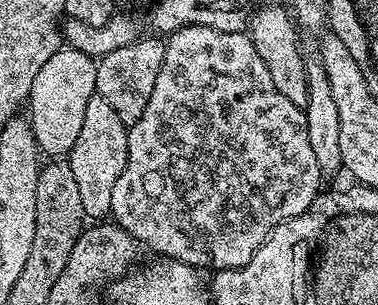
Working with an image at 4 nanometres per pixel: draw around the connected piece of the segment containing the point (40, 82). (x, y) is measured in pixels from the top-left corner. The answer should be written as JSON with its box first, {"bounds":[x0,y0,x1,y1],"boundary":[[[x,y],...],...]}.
{"bounds":[27,46,97,157],"boundary":[[[63,46],[51,54],[39,74],[35,74],[35,86],[31,86],[27,101],[27,119],[33,128],[37,147],[46,157],[64,157],[75,146],[75,138],[79,138],[79,129],[83,127],[87,102],[97,90],[96,73],[97,60],[94,57],[83,54],[78,48]]]}

